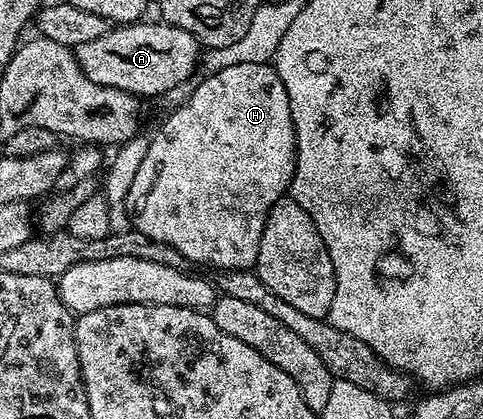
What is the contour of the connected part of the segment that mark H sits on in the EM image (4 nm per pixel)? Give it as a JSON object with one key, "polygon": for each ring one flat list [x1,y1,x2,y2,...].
{"polygon":[[239,62,239,63,238,63,238,64,230,64,230,68,222,68,222,69,221,69,221,70,219,70,219,71,218,71,218,72,214,72,214,73,213,73,213,74,209,74,209,75,207,75,207,76,204,76,204,77,201,77,201,79,202,79,202,80,201,80,201,82,200,82,200,83,199,83,199,82,198,82,198,81,197,81,197,82,196,82,196,83,195,83,195,85,193,85,193,87,192,87,192,95,191,95,191,96,189,96,189,97,188,97,188,99,186,99,186,100,185,100,185,101,183,101,183,102,181,102,181,103,179,103,179,105,177,105,177,106,176,106,176,107,175,107,175,109,173,109,173,110,176,110,176,111,174,111,174,112,173,112,173,114,172,114,172,115,170,115,170,116,169,116,169,118,168,118,168,119,166,119,166,120,165,120,165,122,164,122,164,123,162,123,162,124,161,124,161,126,160,126,160,127,158,127,158,128,157,128,157,130,156,130,156,135,154,135,154,136,153,136,153,135,151,135,151,137,149,137,149,138,148,138,148,147,147,147,147,148,146,148,146,157,145,157,145,158,144,158,144,159,143,159,143,160,142,160,142,165,141,165,141,166,139,166,139,168,138,168,138,172,137,172,137,173,136,173,136,174,135,174,135,176,134,176,134,184,130,184,130,192,129,192,129,193,128,193,128,212,129,212,129,215,130,215,130,217,131,217,131,220,132,220,132,225,133,225,133,227,134,227,134,229,136,229,136,230,137,230,137,231,138,231,138,232,146,232,146,236,150,236,150,240,162,240,162,244,170,244,170,248,178,248,178,252,182,252,182,256,186,256,186,257,187,257,187,258,188,258,188,261,189,261,189,263,192,263,192,264,195,264,195,265,196,265,196,262,197,262,197,264,198,264,198,265,200,265,200,266,213,266,213,268,214,268,214,269,213,269,213,271,216,271,216,272,219,272,219,271,221,271,221,270,250,270,250,269,253,269,253,267,255,267,255,264,256,264,256,261,257,261,257,260,258,260,258,244,259,244,259,243,260,243,260,241,261,241,261,240,262,240,262,228,266,228,266,216,267,216,267,215,268,215,268,213,269,213,269,212,270,212,270,208,274,208,274,204,275,204,275,203,276,203,276,201,278,201,278,200,279,200,279,198,282,198,282,197,285,197,285,195,287,195,287,194,288,194,288,193,289,193,289,190,290,190,290,187,291,187,291,185,292,185,292,173,294,173,294,171,295,171,295,170,296,170,296,133,295,133,295,132,294,132,294,120,293,120,293,119,292,119,292,117,291,117,291,116,290,116,290,96,286,96,286,84,282,84,282,80,281,80,281,79,280,79,280,77,279,77,279,76,278,76,278,72,277,72,277,71,276,71,276,68,275,68,275,65,272,65,272,64,269,64,269,63,266,63,266,62,263,62,263,63,262,63,262,64,242,64,242,63,241,63,241,62]]}

